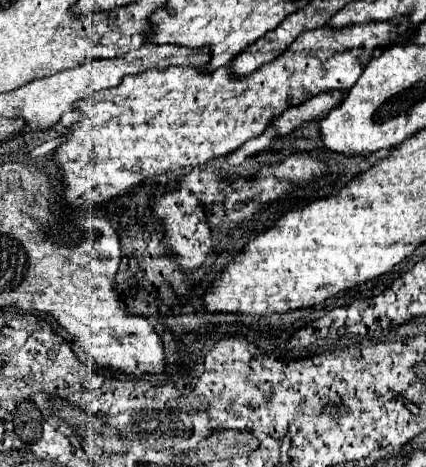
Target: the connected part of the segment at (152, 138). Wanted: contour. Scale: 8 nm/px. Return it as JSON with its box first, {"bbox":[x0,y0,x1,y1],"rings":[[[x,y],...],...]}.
{"bbox":[54,19,404,207],"rings":[[[392,19],[392,23],[360,23],[356,27],[344,27],[344,31],[332,31],[332,27],[324,25],[300,35],[282,55],[242,79],[236,77],[230,67],[220,67],[214,73],[200,67],[166,67],[164,71],[154,69],[144,71],[144,75],[126,75],[120,87],[104,89],[76,103],[76,109],[82,111],[82,119],[70,127],[66,143],[56,149],[54,157],[66,183],[66,203],[70,207],[100,205],[147,183],[152,175],[180,171],[180,167],[190,169],[236,151],[246,141],[262,135],[274,117],[304,103],[312,95],[334,89],[348,91],[368,61],[378,53],[376,47],[380,47],[384,39],[392,39],[392,35],[398,39],[404,35],[404,31],[398,31],[398,19]]]}

